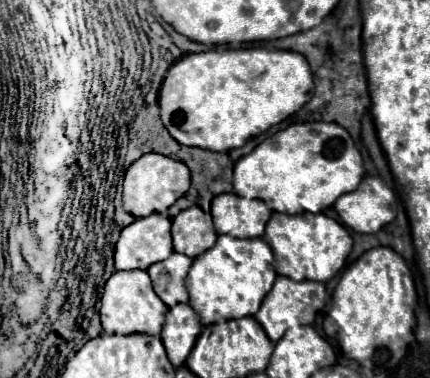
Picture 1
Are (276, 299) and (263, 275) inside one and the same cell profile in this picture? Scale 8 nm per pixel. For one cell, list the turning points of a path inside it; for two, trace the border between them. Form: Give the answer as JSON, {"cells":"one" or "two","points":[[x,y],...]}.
{"cells":"two","points":[[254,316],[260,310],[262,301],[270,292],[270,289],[272,289],[274,281],[276,280],[277,276]]}

